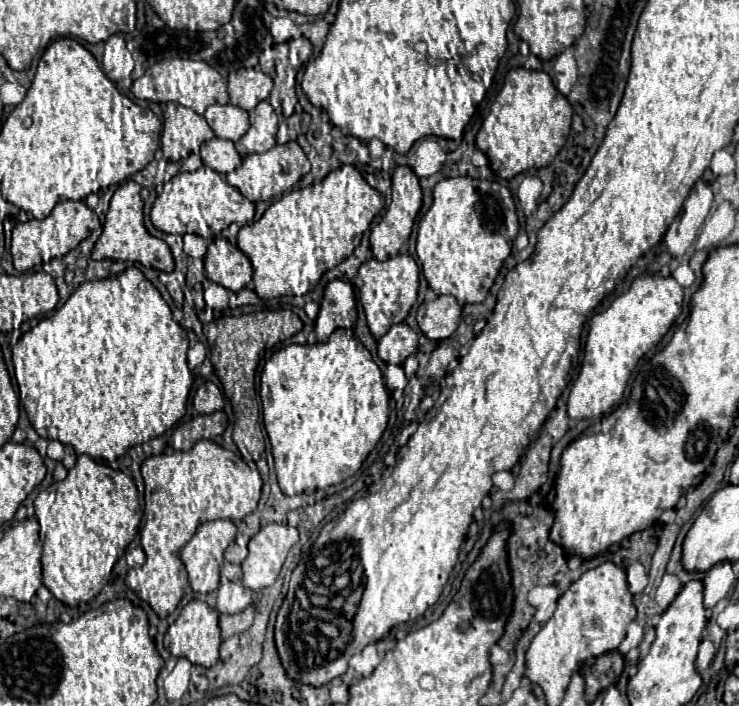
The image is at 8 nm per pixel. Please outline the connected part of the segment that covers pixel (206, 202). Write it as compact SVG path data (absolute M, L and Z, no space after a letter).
M201 166L195 172L181 172L165 182L163 192L157 196L151 208L151 222L157 230L169 234L199 234L203 238L213 238L233 222L251 222L253 214L255 204L251 200L247 200L235 186L227 184L221 174Z

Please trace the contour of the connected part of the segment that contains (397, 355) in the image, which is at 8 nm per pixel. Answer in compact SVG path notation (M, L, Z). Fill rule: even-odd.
M399 322L379 338L377 354L387 364L403 364L407 356L417 352L417 334L405 322Z

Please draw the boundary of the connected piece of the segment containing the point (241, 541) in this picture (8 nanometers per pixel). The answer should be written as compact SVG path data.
M239 534L231 544L229 548L225 550L225 560L227 562L233 562L233 564L241 564L247 556L247 542L249 542L249 536L243 536Z

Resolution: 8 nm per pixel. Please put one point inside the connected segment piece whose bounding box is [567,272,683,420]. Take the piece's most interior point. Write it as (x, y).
(637, 320)

